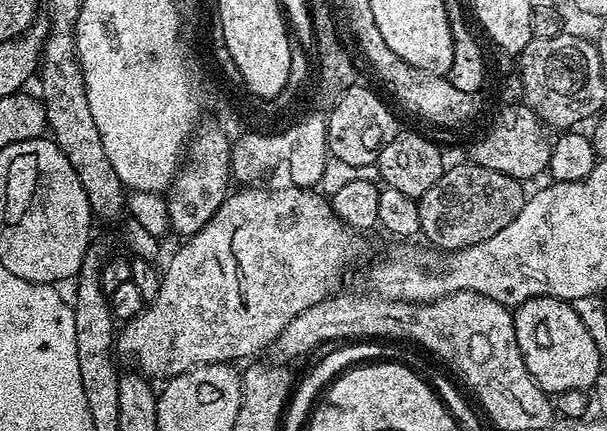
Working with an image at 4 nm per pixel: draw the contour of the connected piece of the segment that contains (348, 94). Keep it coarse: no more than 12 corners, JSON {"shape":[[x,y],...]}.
{"shape":[[368,87],[344,91],[327,112],[329,158],[319,186],[379,180],[380,150],[398,134]]}

